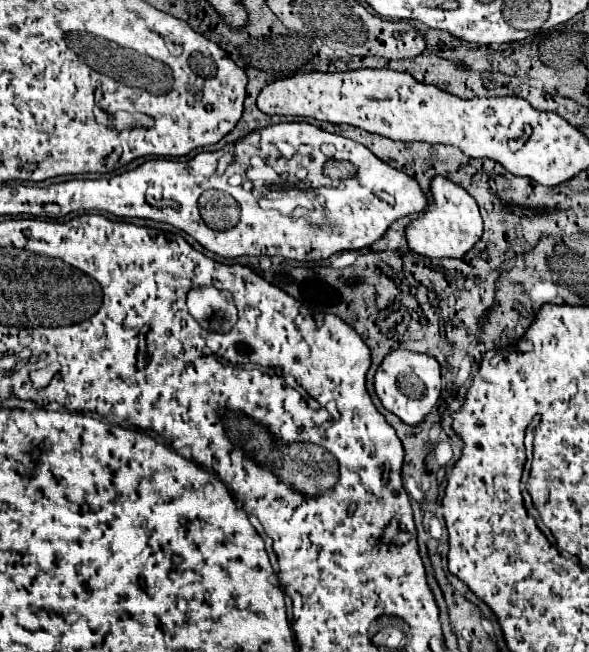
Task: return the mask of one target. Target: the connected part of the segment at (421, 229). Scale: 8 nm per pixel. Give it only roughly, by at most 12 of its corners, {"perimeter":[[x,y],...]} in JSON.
{"perimeter":[[445,177],[433,207],[407,227],[429,259],[463,257],[483,221],[477,201]]}

